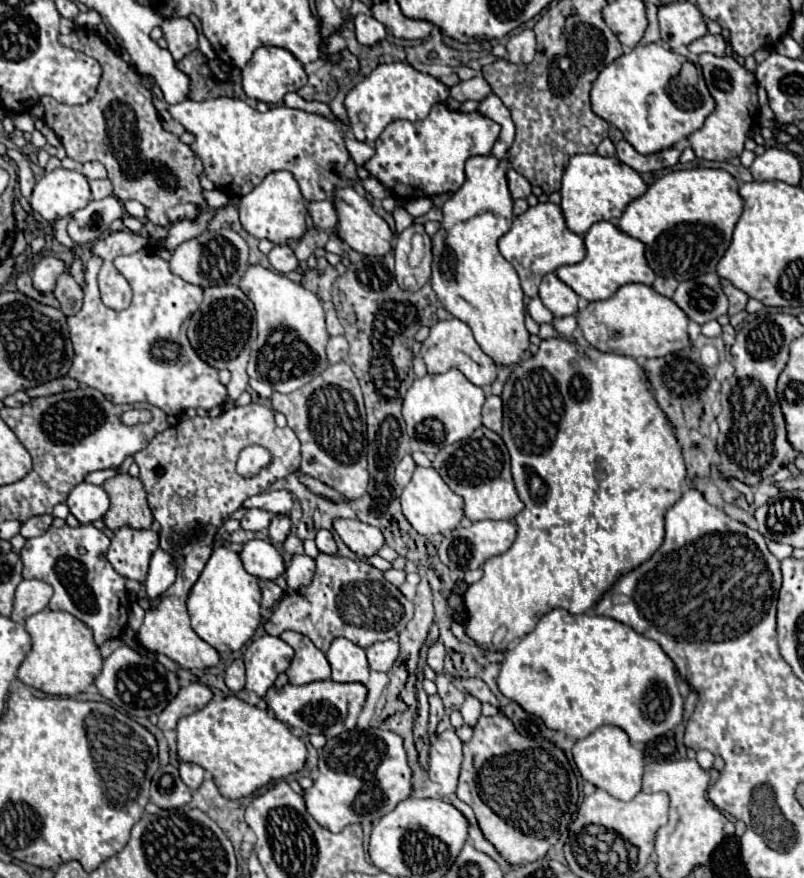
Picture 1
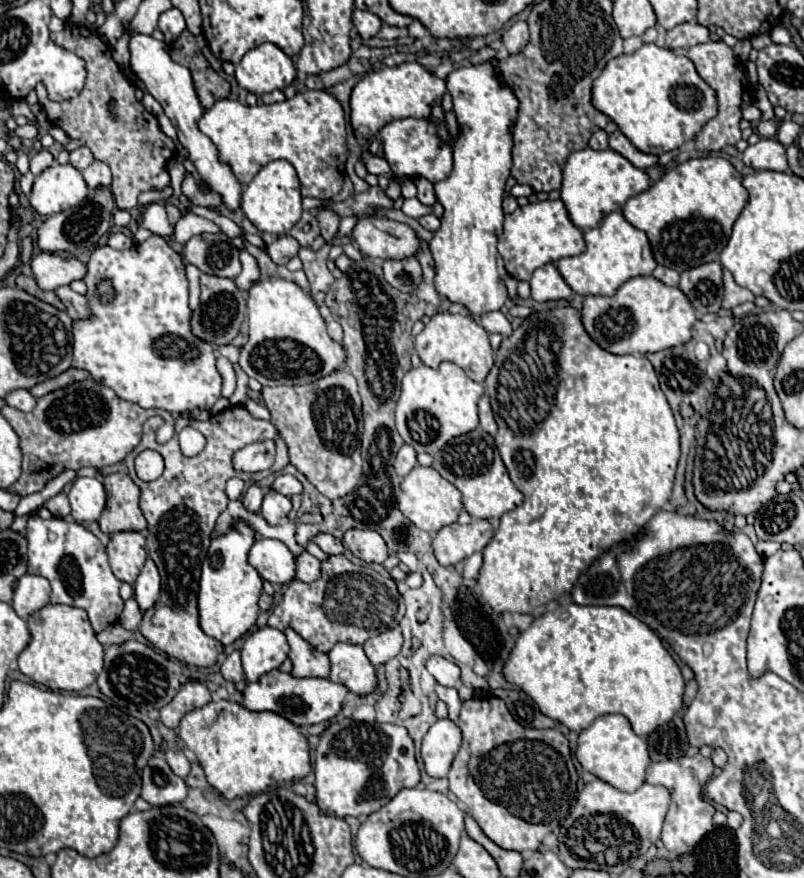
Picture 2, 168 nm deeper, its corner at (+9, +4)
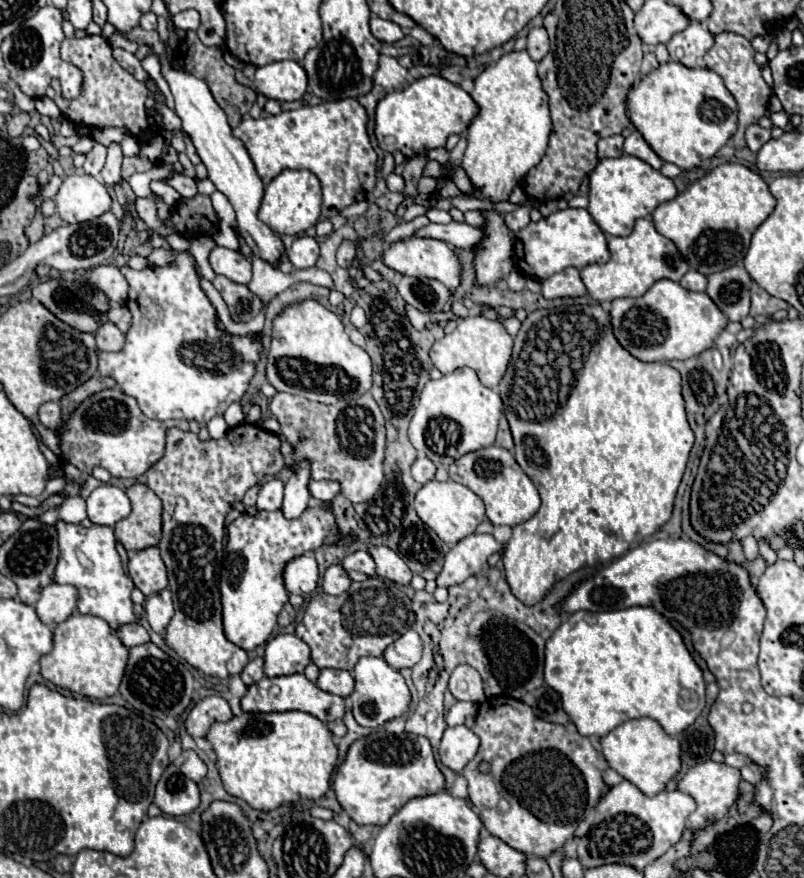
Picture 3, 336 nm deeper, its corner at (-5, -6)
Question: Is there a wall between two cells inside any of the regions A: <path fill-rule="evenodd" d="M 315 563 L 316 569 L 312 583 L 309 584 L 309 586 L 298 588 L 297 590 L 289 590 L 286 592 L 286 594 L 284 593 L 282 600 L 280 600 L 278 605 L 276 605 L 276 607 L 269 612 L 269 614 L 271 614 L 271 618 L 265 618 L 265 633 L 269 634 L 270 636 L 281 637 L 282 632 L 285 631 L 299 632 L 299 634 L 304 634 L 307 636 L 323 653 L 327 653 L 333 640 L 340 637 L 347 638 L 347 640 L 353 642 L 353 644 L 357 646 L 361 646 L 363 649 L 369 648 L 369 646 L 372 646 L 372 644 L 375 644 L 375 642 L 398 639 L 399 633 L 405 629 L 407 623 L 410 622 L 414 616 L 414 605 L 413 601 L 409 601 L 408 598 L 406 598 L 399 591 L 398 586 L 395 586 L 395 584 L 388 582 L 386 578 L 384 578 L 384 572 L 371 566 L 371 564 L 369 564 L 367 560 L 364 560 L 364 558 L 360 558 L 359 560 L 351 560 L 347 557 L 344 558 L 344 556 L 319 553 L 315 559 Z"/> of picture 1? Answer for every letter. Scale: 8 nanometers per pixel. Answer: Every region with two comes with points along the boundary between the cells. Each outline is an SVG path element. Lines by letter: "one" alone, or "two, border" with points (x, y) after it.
A: one

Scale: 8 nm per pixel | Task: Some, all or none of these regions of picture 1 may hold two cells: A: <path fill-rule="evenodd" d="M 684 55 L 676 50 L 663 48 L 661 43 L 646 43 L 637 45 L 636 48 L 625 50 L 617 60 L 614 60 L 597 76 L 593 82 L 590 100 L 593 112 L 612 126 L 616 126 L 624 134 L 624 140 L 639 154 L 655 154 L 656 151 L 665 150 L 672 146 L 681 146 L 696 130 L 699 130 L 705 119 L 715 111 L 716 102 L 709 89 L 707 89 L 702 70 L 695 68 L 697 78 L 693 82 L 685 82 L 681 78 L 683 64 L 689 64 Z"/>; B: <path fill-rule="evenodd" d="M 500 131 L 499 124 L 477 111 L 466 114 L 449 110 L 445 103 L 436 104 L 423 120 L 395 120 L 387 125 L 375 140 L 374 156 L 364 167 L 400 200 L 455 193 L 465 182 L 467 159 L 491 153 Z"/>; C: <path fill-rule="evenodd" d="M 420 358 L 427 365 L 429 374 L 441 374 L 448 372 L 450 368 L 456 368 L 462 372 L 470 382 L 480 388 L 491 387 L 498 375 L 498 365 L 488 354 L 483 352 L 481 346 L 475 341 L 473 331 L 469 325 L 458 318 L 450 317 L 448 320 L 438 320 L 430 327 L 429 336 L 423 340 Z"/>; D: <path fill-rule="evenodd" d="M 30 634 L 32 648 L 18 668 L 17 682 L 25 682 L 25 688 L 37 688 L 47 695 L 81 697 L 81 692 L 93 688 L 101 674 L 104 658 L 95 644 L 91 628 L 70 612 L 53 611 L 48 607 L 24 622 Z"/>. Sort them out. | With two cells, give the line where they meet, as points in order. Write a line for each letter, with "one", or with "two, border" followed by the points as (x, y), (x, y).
A: one
B: one
C: one
D: one

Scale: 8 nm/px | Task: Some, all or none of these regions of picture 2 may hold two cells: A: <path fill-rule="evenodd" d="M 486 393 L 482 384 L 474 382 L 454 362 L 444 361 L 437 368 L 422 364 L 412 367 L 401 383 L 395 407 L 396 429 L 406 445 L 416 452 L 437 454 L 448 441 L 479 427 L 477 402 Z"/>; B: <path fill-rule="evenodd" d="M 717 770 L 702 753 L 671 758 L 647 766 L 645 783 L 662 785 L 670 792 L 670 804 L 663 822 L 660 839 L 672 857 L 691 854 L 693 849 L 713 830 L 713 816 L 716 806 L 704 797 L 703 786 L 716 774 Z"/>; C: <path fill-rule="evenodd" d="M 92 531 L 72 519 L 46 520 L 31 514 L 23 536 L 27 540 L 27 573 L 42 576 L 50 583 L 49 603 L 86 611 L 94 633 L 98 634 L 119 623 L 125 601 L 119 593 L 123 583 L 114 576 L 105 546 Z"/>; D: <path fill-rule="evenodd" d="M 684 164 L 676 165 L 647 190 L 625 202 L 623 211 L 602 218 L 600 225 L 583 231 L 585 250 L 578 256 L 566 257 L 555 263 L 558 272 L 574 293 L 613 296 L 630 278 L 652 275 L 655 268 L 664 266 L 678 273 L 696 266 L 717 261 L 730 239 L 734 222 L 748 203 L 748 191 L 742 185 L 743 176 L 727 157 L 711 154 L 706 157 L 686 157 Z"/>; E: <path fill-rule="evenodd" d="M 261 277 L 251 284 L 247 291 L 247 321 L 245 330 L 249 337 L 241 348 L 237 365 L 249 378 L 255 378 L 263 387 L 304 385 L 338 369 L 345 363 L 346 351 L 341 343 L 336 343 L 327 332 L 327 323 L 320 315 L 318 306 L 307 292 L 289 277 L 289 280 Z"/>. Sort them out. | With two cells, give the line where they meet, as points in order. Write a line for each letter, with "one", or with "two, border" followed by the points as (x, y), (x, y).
A: one
B: one
C: one
D: two, border (623, 211), (623, 216), (645, 234), (653, 259), (659, 264)
E: one

